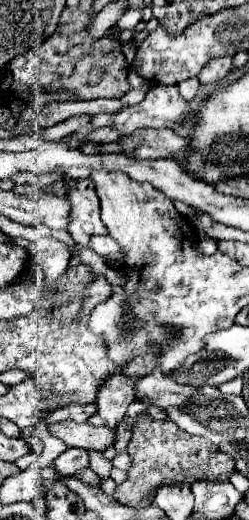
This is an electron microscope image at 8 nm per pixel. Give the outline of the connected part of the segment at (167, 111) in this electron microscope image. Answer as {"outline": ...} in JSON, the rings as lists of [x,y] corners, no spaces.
{"outline":[[[155,84],[141,104],[111,114],[111,128],[119,134],[131,134],[137,128],[179,128],[187,120],[187,114],[189,106],[177,86]]]}

